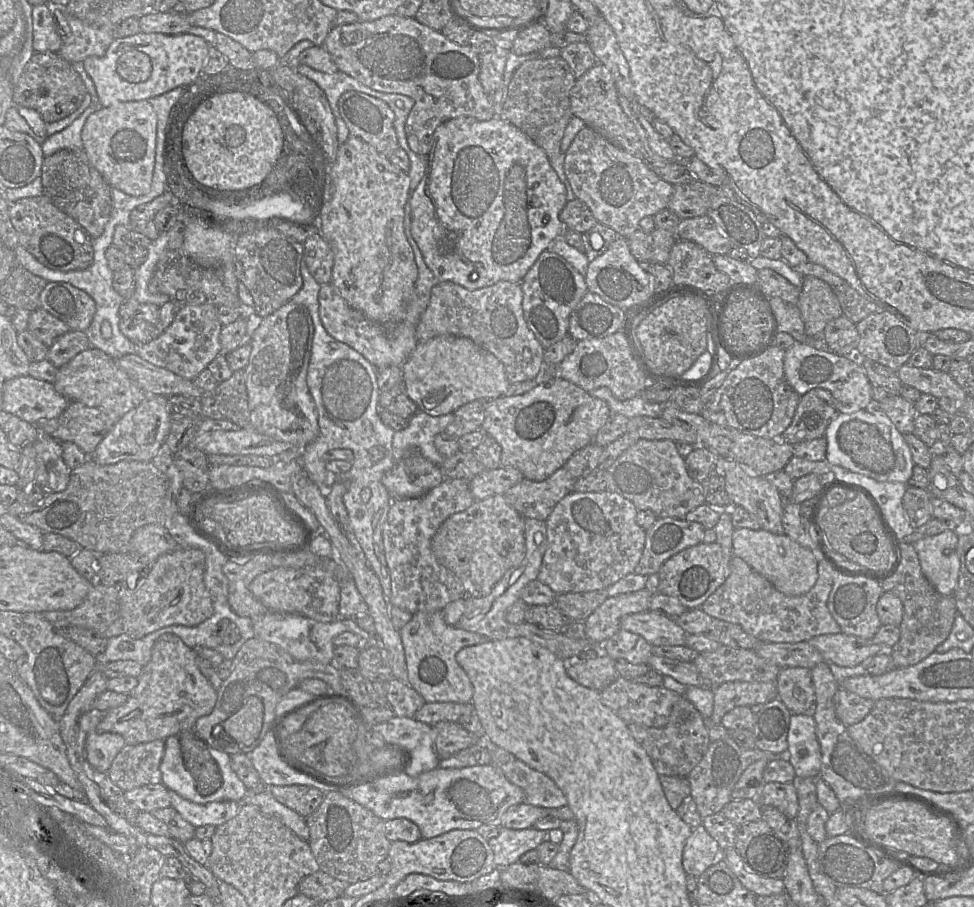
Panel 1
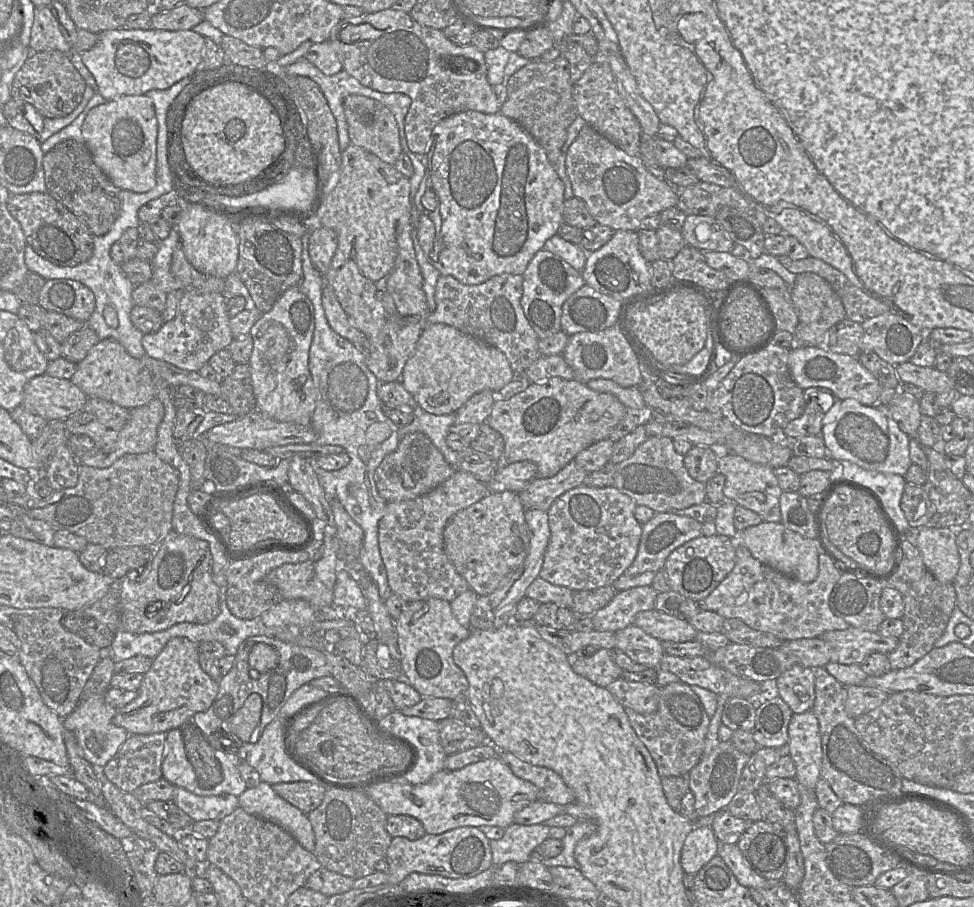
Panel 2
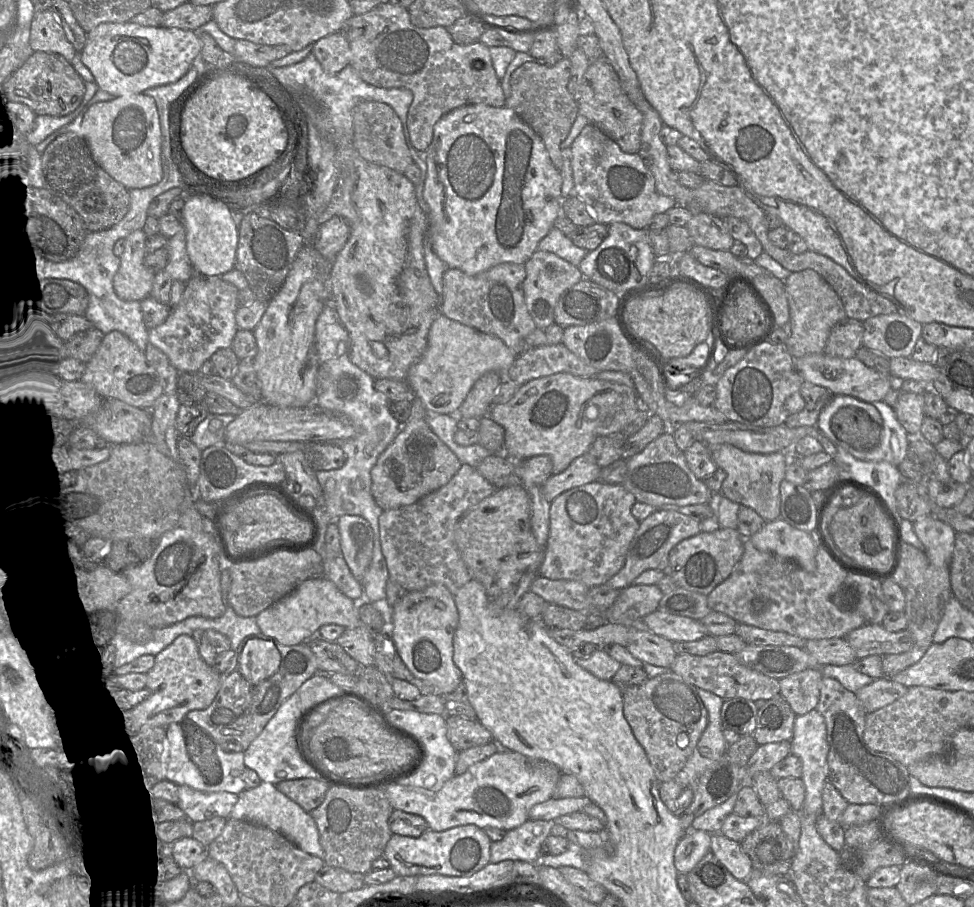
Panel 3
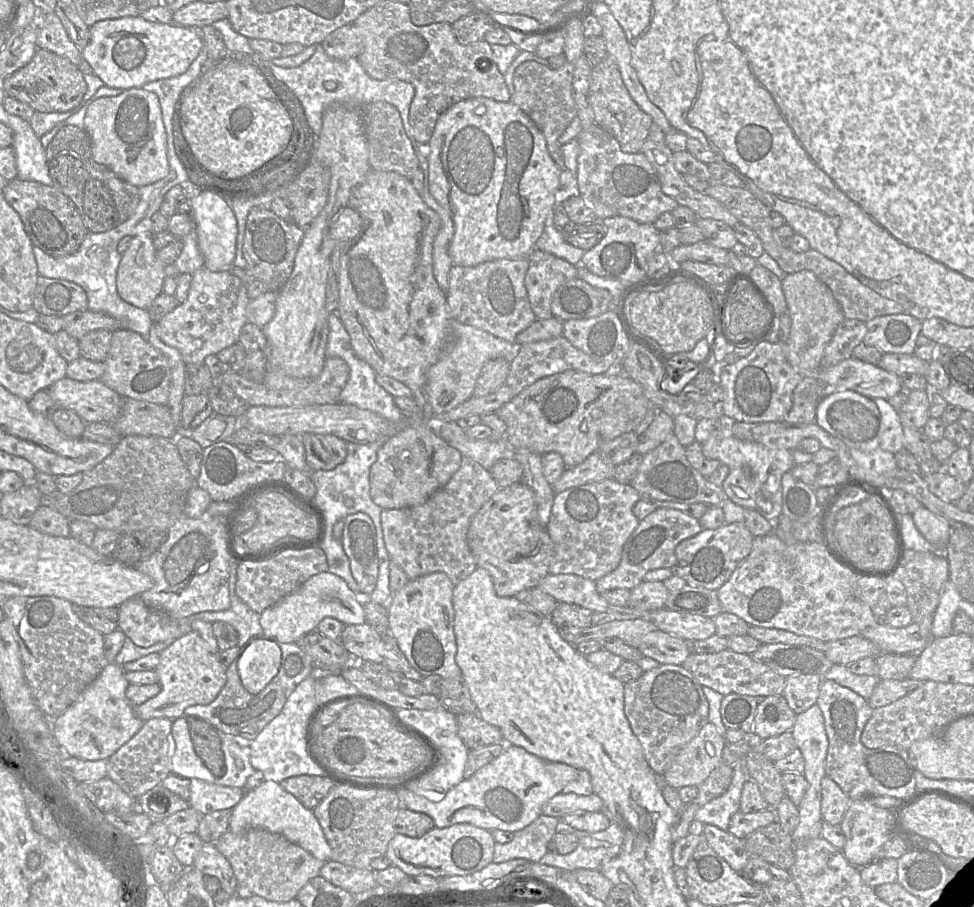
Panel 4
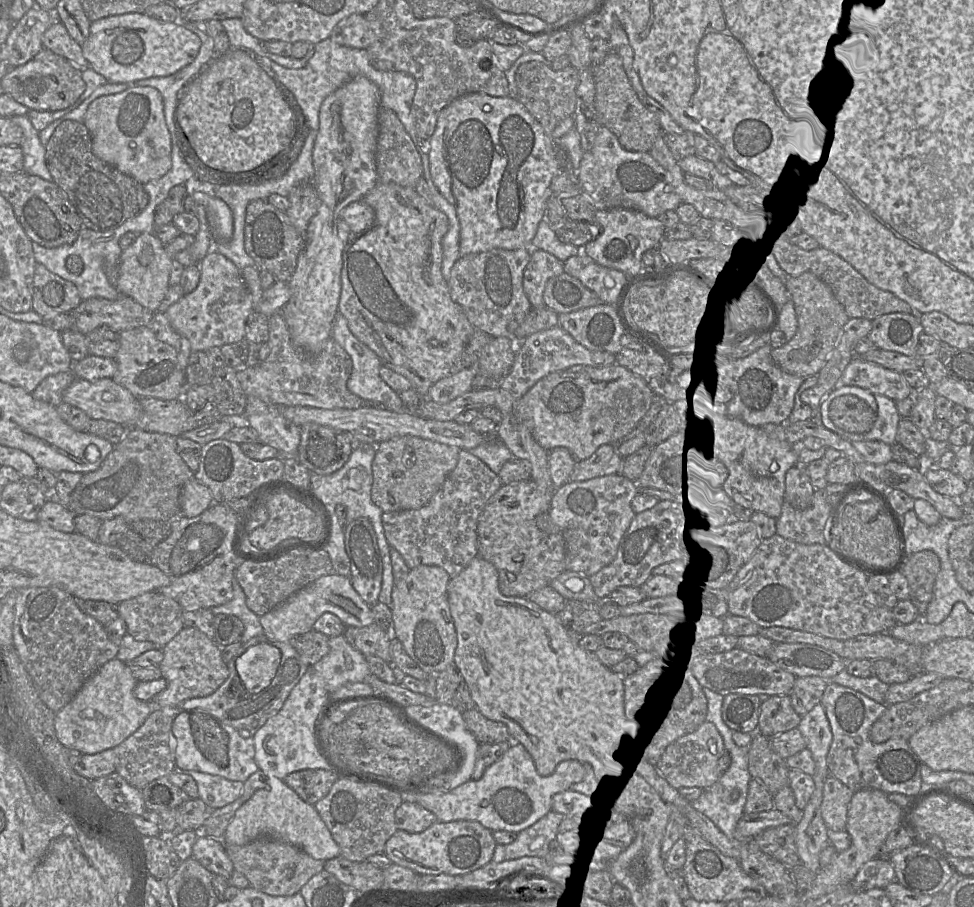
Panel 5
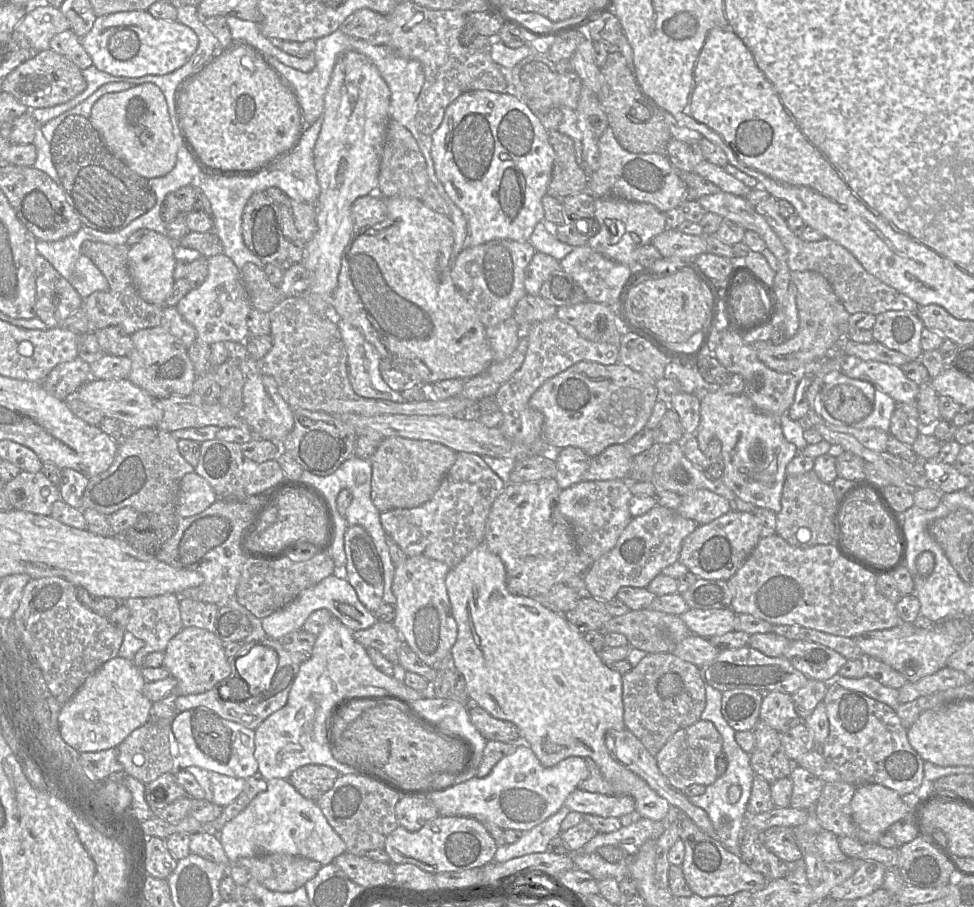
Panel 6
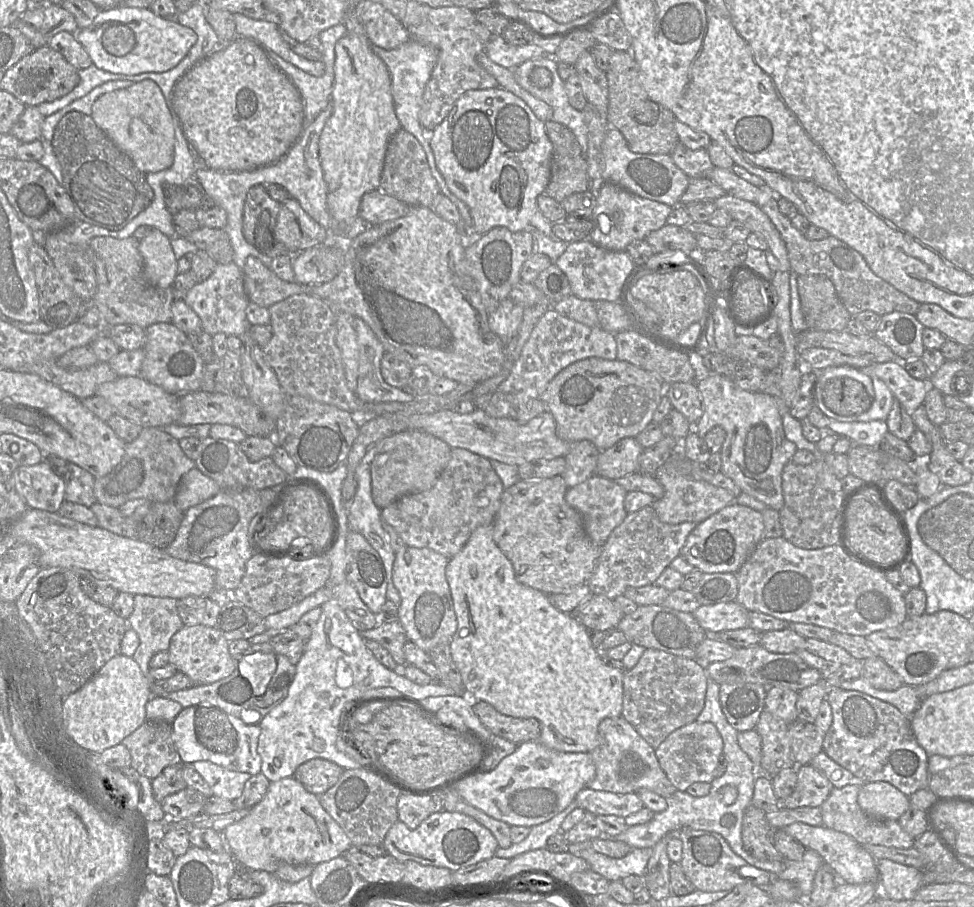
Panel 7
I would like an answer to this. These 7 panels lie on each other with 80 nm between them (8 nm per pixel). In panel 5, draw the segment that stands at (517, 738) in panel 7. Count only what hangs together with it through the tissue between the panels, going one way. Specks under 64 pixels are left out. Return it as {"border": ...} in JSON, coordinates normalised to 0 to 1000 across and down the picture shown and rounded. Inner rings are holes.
{"border":[[[490,781],[475,785],[474,789],[478,803],[492,820],[509,820],[525,816],[520,798],[499,792]]]}

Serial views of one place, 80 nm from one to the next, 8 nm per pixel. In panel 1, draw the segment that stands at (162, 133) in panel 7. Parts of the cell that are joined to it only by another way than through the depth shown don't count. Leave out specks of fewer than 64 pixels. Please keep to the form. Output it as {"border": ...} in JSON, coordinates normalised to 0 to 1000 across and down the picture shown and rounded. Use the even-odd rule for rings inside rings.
{"border":[[[152,110],[115,114],[89,130],[84,142],[85,164],[115,207],[133,216],[153,213],[159,184],[161,135]]]}

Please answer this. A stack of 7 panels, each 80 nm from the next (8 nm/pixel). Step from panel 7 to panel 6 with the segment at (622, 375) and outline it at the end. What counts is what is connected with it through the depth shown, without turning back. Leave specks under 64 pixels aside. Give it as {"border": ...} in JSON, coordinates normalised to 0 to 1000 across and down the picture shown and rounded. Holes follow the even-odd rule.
{"border":[[[597,398],[560,420],[545,437],[543,448],[559,459],[556,483],[562,493],[567,495],[566,499],[587,492],[610,505],[623,493],[642,490],[657,476],[663,470],[674,442],[679,438],[678,431],[667,417],[637,399],[618,402]]]}

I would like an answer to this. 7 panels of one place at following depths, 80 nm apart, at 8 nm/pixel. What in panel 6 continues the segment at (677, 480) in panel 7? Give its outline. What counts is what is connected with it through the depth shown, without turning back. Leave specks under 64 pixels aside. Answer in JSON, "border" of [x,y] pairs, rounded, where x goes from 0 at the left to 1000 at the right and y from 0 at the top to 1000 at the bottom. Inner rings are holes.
{"border":[[[727,539],[714,540],[699,547],[699,550],[698,558],[693,562],[694,566],[702,571],[715,574],[718,579],[729,577],[751,561],[751,553],[748,551]]]}

